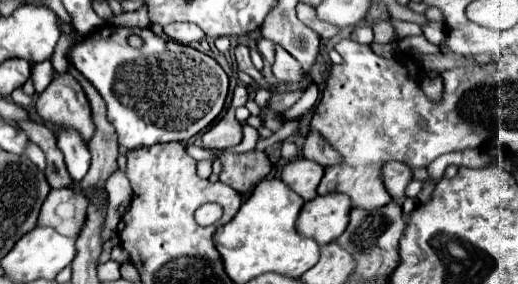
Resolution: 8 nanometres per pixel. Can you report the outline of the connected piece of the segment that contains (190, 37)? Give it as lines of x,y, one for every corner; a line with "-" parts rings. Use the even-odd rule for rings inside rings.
175,22
175,24
167,24
163,28
163,32
179,42
179,44
193,44
193,42
199,42
201,38
205,38
205,34
201,32
201,28
197,28
197,24
187,24
187,22

